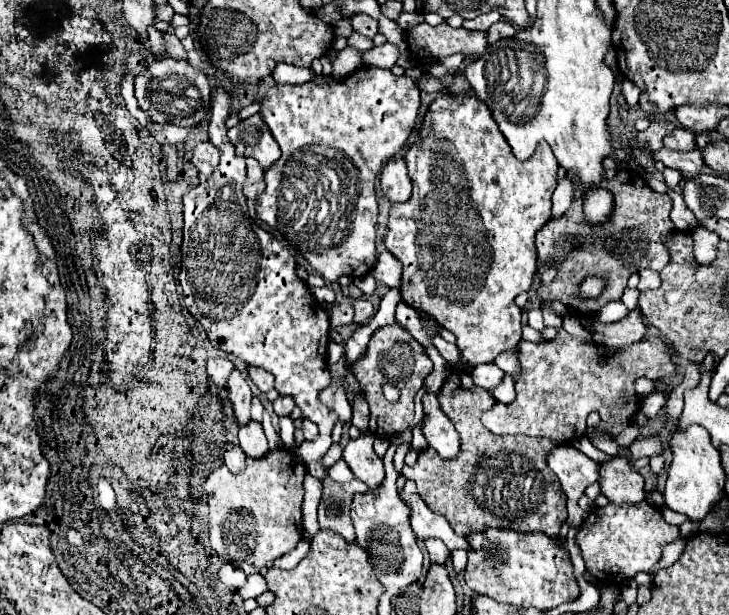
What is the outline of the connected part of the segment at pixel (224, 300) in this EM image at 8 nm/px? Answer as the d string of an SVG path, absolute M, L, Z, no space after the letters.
M217 85L213 89L213 107L211 107L211 123L209 123L209 141L219 147L221 161L215 167L213 175L201 183L199 187L191 189L183 197L183 245L181 245L181 287L185 295L185 307L189 313L203 323L209 341L213 347L219 347L227 353L237 355L247 365L261 367L275 375L275 389L281 395L293 395L297 407L303 411L303 417L315 421L319 425L319 437L311 443L301 443L295 451L305 463L313 463L323 459L327 449L331 447L331 429L337 423L337 415L327 409L319 401L319 391L331 383L331 375L327 369L327 345L329 345L329 315L325 309L319 307L317 299L309 291L309 287L297 277L295 273L295 257L281 247L275 237L261 229L253 219L249 219L247 197L243 195L241 185L245 183L245 157L237 157L233 143L227 137L225 121L231 115L235 95Z

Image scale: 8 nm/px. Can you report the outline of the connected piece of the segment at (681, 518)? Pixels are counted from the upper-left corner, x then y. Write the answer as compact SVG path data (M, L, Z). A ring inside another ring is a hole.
M665 507L662 510L662 515L667 523L669 523L671 525L676 525L676 526L680 526L682 523L689 520L688 517L685 516L684 514L675 512L675 511L669 509L668 507Z

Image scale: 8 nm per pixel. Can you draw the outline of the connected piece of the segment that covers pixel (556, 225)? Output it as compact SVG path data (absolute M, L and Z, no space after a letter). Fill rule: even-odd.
M619 171L619 175L615 179L609 179L603 183L615 197L615 211L611 221L607 221L605 225L593 227L593 225L585 225L583 219L583 211L581 211L581 197L577 197L571 207L565 211L565 215L561 215L559 219L551 219L545 223L545 227L537 233L535 237L535 245L537 245L537 273L541 275L541 301L561 301L563 305L571 305L573 309L581 311L583 315L595 315L601 311L601 307L609 301L617 301L621 299L625 287L627 287L627 279L633 273L639 273L639 269L649 267L653 271L661 271L667 263L669 263L669 249L665 245L663 239L671 237L675 233L675 225L669 219L669 211L671 211L671 197L667 193L657 193L653 191L647 181L637 175L635 171ZM587 275L599 275L607 279L607 287L603 291L603 295L599 299L593 301L579 301L577 297L577 285L581 283L583 277Z

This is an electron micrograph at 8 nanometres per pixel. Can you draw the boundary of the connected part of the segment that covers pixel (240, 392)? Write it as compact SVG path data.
M233 369L229 383L227 383L227 389L229 389L229 399L233 403L233 409L235 409L235 419L239 425L245 425L251 419L249 407L251 407L253 395L251 395L251 389L249 389L245 375L239 369Z

